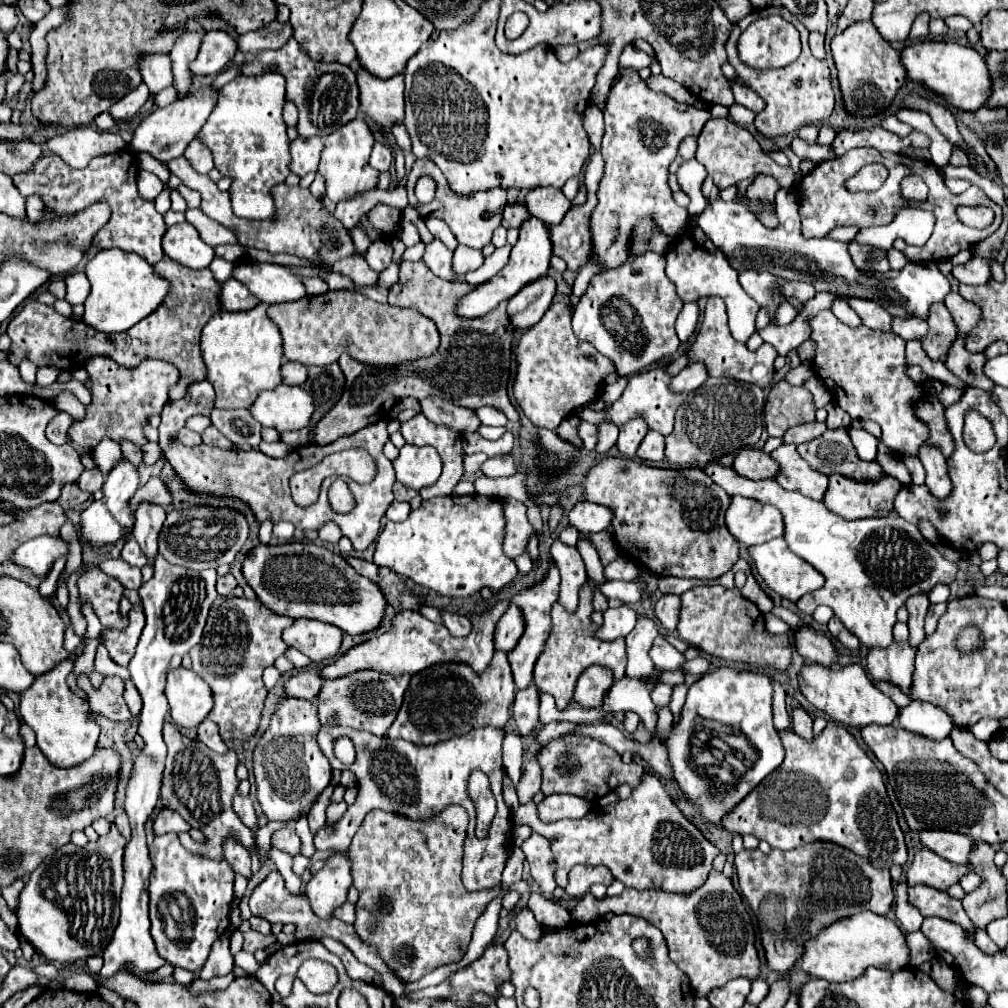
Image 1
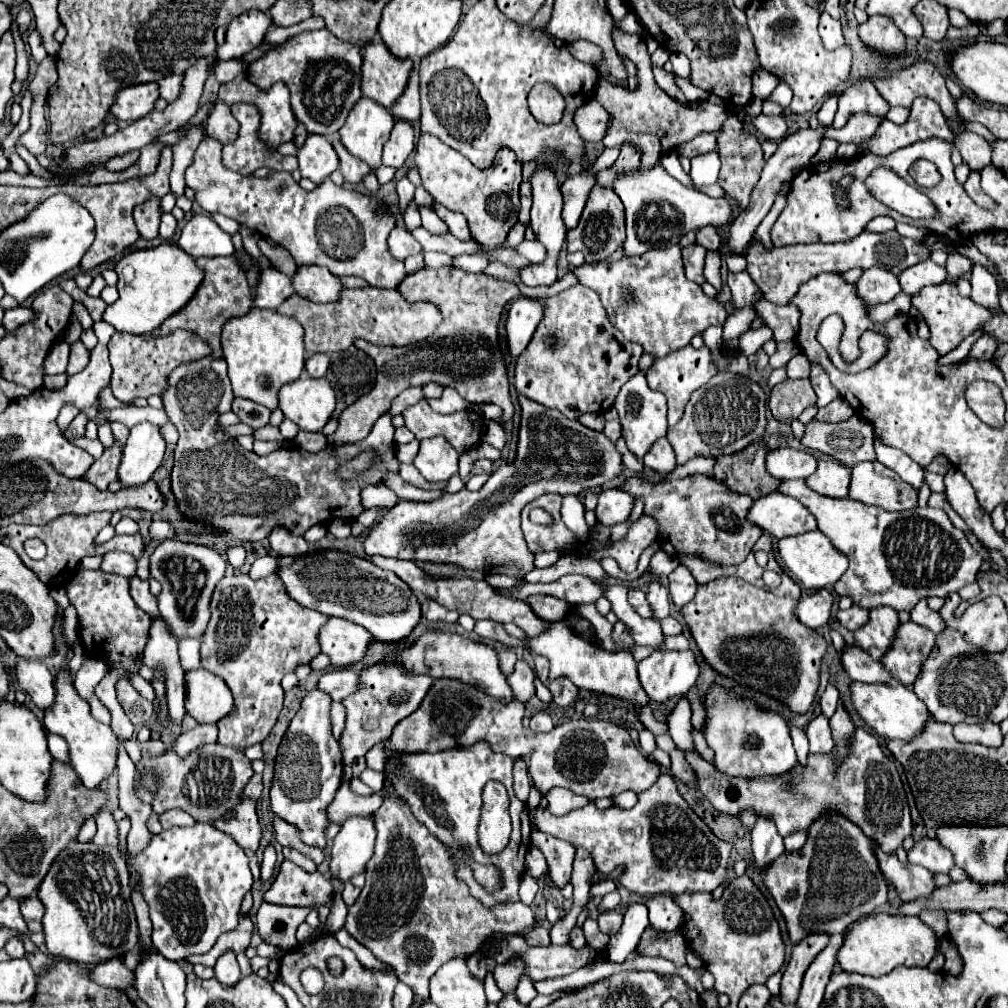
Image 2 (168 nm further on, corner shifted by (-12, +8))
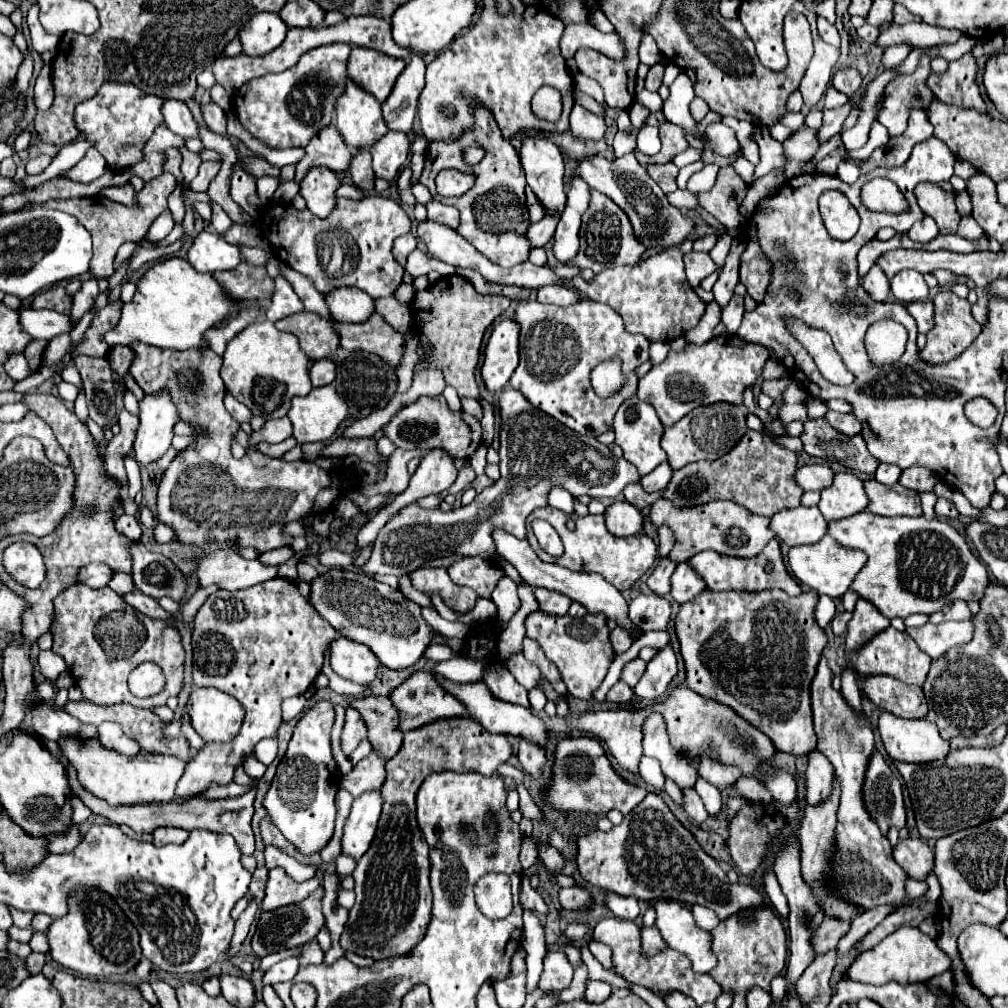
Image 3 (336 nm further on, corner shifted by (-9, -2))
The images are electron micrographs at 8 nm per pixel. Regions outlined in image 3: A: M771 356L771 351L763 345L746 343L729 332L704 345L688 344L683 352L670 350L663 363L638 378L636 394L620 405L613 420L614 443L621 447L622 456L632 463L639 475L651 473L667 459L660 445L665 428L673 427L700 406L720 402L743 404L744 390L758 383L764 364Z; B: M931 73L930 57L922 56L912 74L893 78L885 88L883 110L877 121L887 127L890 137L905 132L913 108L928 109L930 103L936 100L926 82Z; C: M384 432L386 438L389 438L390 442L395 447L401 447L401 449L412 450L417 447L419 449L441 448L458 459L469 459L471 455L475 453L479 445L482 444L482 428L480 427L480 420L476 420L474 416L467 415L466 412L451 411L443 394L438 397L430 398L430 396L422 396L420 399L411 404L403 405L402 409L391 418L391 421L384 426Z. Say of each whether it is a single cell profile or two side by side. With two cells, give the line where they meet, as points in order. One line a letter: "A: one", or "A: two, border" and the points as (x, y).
A: two, border (635, 395), (648, 402), (654, 408), (657, 418), (666, 427)
B: one
C: one

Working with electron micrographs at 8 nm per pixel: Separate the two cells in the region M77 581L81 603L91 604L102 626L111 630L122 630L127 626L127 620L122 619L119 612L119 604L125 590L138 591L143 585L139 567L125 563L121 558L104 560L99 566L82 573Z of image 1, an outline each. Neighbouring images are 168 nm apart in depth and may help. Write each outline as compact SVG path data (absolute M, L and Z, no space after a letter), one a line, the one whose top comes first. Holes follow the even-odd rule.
M121 558L104 560L99 566L106 574L120 581L125 590L138 591L143 585L141 569L125 563Z
M100 566L89 568L77 580L81 603L89 603L101 625L111 630L122 630L127 620L122 619L119 604L125 587Z

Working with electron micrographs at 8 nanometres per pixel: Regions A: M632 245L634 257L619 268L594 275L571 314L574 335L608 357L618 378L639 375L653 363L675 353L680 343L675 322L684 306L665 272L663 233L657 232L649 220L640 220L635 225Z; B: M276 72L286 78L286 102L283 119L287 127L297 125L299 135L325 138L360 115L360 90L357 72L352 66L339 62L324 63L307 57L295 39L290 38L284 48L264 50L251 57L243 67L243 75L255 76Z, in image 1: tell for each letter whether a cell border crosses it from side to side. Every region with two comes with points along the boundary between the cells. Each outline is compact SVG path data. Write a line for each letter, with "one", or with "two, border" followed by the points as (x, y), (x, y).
A: two, border (634, 255), (647, 250), (654, 250), (663, 255)
B: two, border (287, 100), (290, 100), (297, 108), (297, 124)

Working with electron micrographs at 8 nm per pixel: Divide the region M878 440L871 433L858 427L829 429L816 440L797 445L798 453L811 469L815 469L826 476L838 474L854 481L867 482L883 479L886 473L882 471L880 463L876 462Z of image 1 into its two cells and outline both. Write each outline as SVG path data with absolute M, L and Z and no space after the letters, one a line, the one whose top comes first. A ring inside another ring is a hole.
M858 427L847 428L849 440L858 452L861 460L875 461L878 449L878 440L871 433Z
M826 428L824 434L817 437L816 440L797 445L797 450L802 459L808 462L811 469L815 469L826 476L838 474L854 481L867 482L878 481L879 479L883 479L884 475L886 475L886 473L882 471L880 463L877 463L876 460L865 461L860 459L856 448L853 447L849 440L847 428L835 430Z

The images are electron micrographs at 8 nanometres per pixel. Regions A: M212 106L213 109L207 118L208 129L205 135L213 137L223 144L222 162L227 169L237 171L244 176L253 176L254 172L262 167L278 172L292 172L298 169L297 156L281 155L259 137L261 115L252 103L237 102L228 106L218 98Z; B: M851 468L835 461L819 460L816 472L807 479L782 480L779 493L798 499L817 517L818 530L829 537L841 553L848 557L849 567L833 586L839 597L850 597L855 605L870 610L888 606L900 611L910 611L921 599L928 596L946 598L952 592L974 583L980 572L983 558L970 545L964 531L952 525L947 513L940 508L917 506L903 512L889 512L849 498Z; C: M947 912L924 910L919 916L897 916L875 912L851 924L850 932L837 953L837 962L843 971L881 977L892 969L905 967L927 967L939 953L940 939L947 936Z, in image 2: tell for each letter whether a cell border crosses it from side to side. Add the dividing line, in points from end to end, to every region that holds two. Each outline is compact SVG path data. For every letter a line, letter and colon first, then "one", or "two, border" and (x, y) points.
A: two, border (231, 106), (231, 114), (239, 128), (234, 139), (223, 144)
B: two, border (805, 480), (820, 495), (848, 498)
C: two, border (919, 915), (920, 919), (931, 928), (939, 939)

